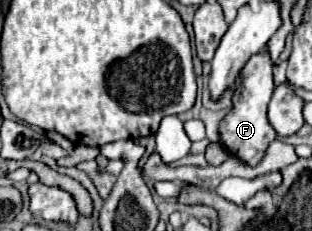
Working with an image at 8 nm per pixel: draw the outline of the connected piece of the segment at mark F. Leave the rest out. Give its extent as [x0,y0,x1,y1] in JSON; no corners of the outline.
[221,51,277,165]

